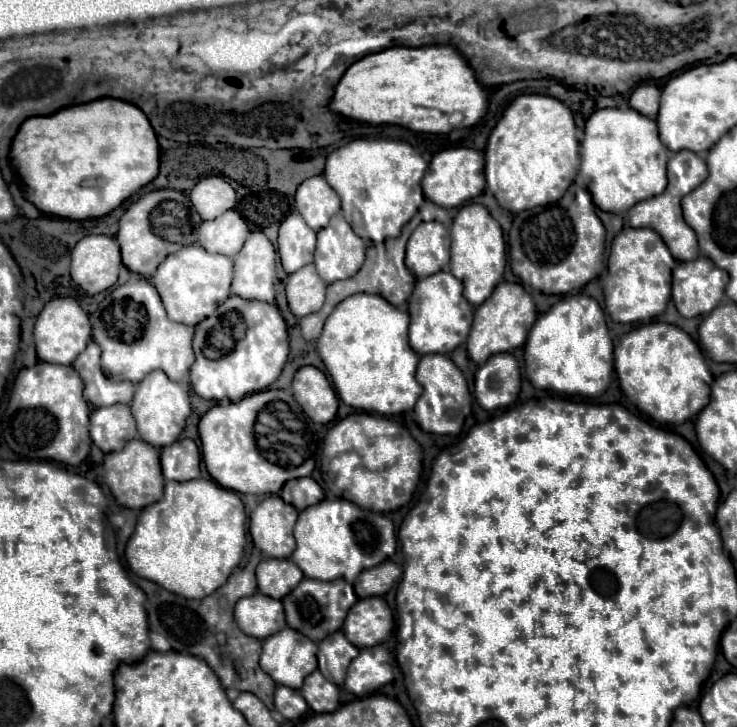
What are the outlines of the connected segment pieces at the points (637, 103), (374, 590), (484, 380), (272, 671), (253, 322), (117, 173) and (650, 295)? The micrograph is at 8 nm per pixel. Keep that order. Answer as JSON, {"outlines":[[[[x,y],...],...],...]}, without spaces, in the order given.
{"outlines":[[[[643,84],[639,86],[633,94],[631,94],[631,108],[635,108],[637,112],[649,116],[649,118],[655,118],[657,112],[659,112],[659,96],[661,96],[661,90],[657,86],[651,86],[651,84]]],[[[385,560],[383,564],[377,564],[375,568],[367,568],[367,572],[361,572],[357,576],[357,580],[353,582],[355,586],[355,594],[359,598],[367,598],[367,596],[383,596],[391,590],[391,586],[401,578],[401,568],[391,562]]],[[[493,354],[475,372],[475,400],[485,410],[497,410],[511,406],[521,388],[519,364],[513,354]]],[[[285,626],[263,640],[261,668],[277,684],[301,688],[305,676],[317,668],[317,644]]],[[[229,296],[227,302],[219,304],[217,308],[217,326],[207,332],[207,340],[197,340],[195,334],[195,342],[193,342],[193,350],[195,350],[195,362],[191,366],[191,386],[193,390],[205,398],[205,400],[241,400],[243,396],[255,394],[265,390],[267,386],[271,386],[289,356],[289,334],[287,334],[287,324],[279,312],[279,308],[275,304],[269,302],[261,302],[261,300],[243,300],[241,296]]],[[[99,98],[61,108],[49,116],[27,118],[11,142],[9,156],[21,176],[26,199],[43,214],[67,220],[87,220],[109,214],[159,172],[159,144],[147,116],[137,106],[117,98]]],[[[625,226],[611,242],[609,274],[603,280],[605,306],[615,322],[649,322],[659,316],[671,298],[671,270],[675,266],[661,236],[651,228]]]]}

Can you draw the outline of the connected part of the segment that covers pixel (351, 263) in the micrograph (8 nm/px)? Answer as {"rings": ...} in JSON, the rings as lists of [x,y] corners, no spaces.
{"rings":[[[342,211],[331,216],[327,228],[315,230],[317,242],[314,265],[319,276],[331,284],[335,280],[351,278],[363,264],[365,244],[351,230]]]}

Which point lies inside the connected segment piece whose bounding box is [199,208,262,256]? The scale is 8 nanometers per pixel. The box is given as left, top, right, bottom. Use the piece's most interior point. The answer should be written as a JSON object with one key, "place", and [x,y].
{"place":[225,235]}

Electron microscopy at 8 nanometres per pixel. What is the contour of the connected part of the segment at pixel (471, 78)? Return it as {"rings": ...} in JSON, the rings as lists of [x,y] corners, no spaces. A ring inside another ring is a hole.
{"rings":[[[395,46],[367,54],[353,62],[337,82],[329,108],[345,118],[353,118],[359,122],[395,124],[413,132],[447,134],[457,128],[469,128],[483,118],[487,110],[487,90],[477,82],[473,70],[467,66],[467,60],[453,46]]]}

